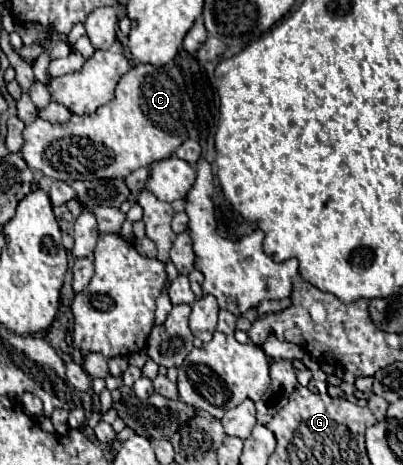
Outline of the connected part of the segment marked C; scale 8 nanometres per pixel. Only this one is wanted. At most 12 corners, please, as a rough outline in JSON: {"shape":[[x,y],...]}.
{"shape":[[174,63],[24,129],[32,171],[74,183],[168,159],[194,123]]}

